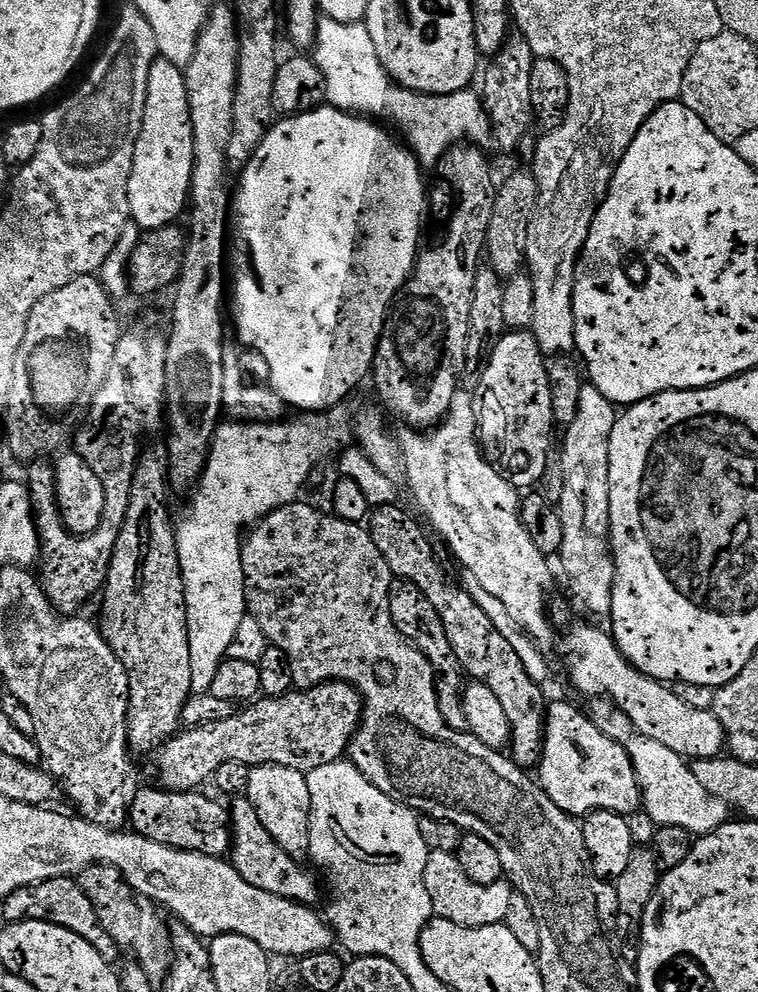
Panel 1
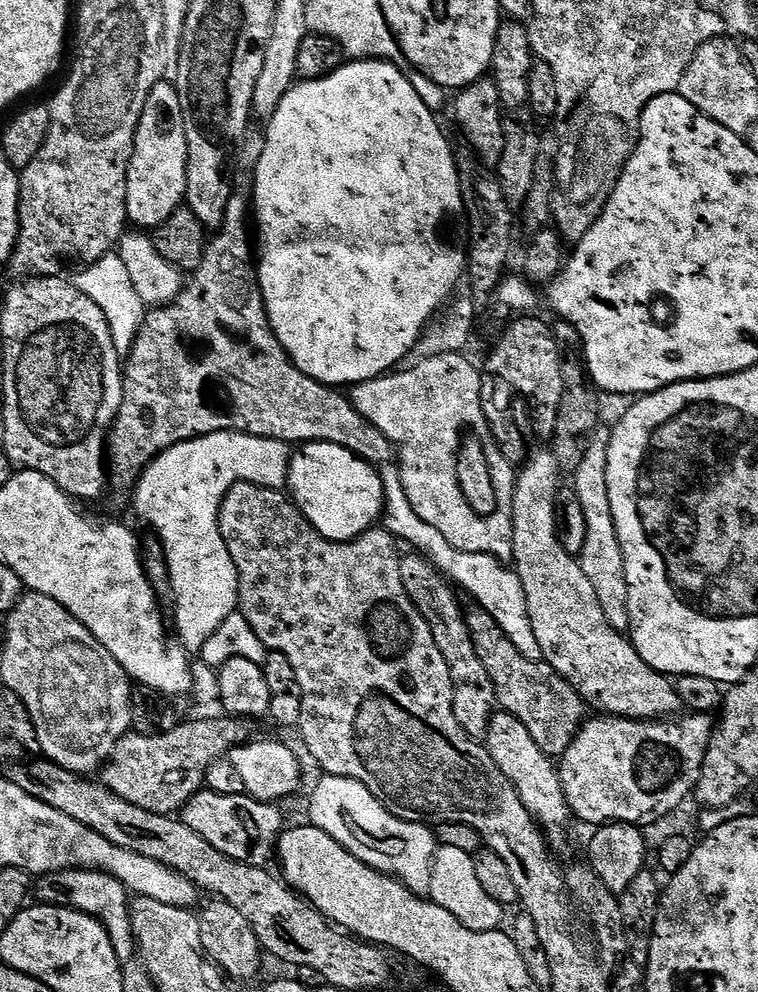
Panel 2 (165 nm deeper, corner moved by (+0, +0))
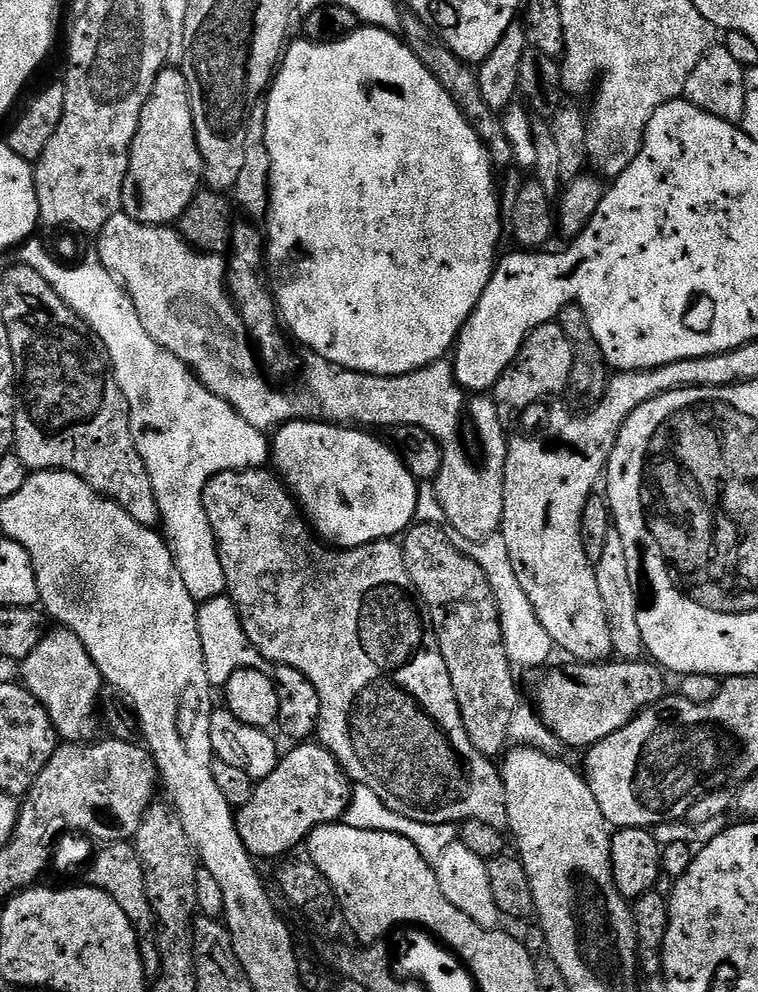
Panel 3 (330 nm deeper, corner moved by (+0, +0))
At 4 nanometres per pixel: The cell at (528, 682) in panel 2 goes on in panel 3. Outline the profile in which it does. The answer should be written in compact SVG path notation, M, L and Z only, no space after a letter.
M617 659L613 662L601 662L599 664L573 663L573 668L556 668L548 672L540 680L536 688L535 711L540 721L548 727L557 741L560 740L568 748L581 748L587 750L594 747L602 738L610 738L622 726L626 726L636 717L639 712L645 712L647 708L657 704L659 700L665 699L664 676L665 669L655 662L641 662L640 660Z

